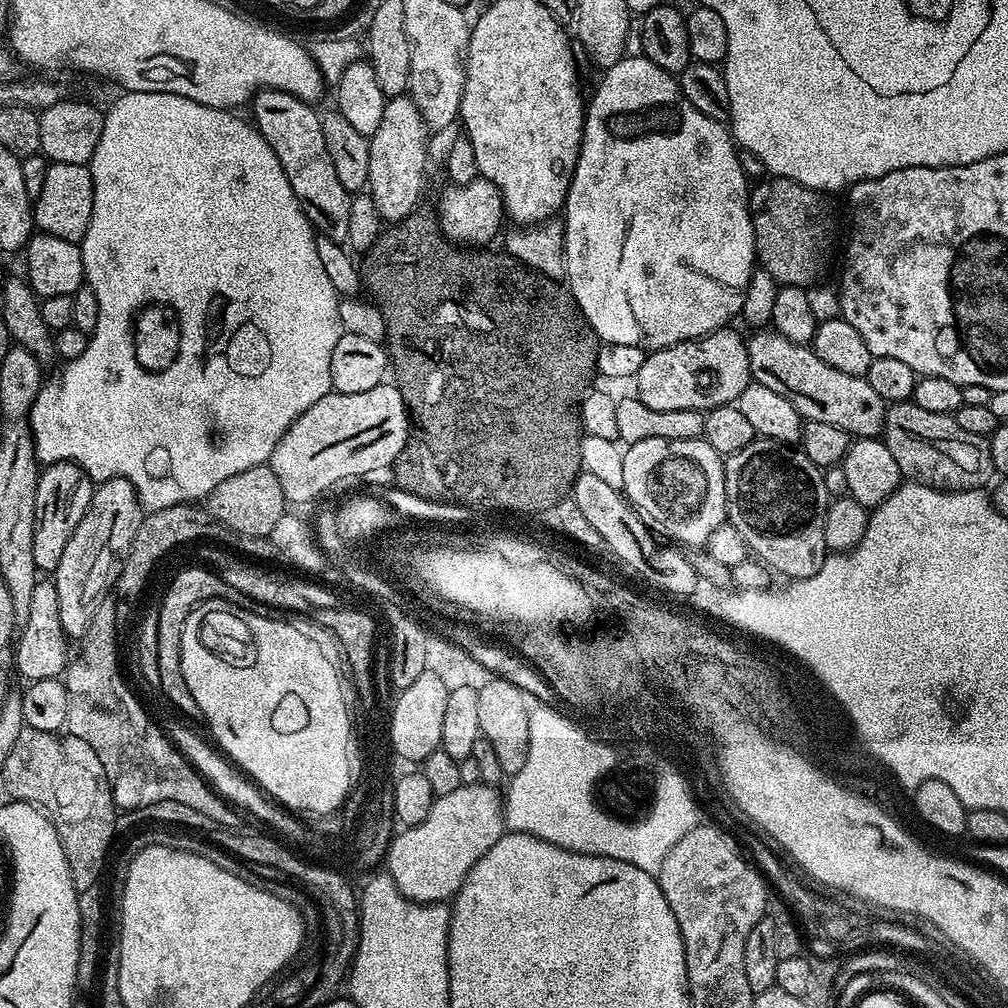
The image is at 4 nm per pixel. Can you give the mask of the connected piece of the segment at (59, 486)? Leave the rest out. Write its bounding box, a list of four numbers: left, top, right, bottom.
[33,461,94,571]

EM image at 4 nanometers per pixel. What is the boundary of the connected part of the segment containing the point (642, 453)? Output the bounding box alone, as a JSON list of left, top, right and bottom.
[622,438,728,547]

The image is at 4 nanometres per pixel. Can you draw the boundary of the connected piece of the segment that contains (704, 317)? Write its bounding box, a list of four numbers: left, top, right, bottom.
[562,54,758,350]

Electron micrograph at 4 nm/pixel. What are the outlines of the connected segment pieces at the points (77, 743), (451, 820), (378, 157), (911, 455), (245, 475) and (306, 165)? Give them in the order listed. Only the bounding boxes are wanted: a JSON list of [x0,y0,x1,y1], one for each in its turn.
[[2,726,118,893],[386,782,505,904],[367,95,430,222],[882,402,996,492],[206,464,286,537],[251,88,352,244]]

